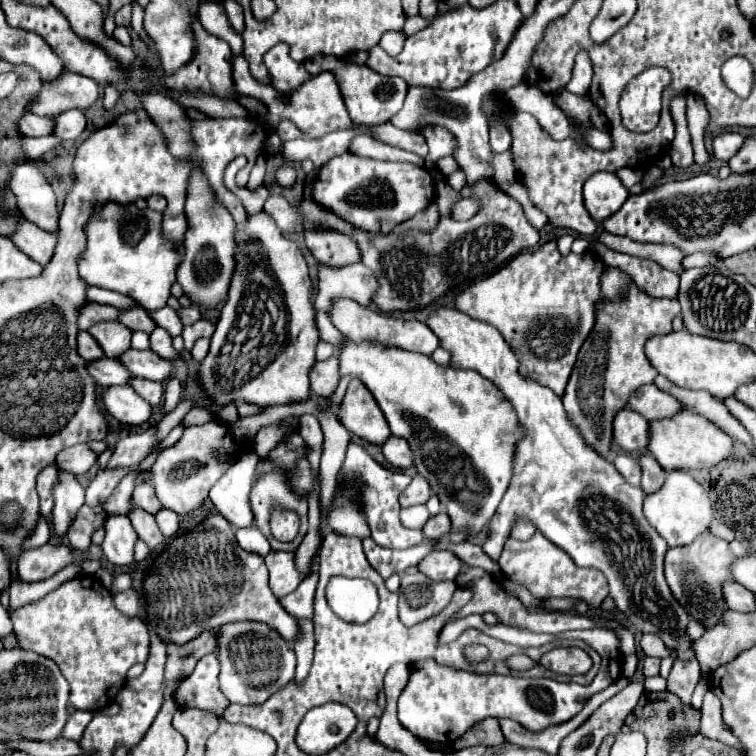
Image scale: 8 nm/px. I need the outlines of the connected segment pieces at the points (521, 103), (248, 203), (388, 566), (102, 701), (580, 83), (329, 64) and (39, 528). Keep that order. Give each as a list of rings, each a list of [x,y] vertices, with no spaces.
[[[519,84],[511,90],[507,90],[507,104],[511,110],[521,110],[539,120],[543,130],[553,140],[565,140],[567,138],[567,118],[549,94],[543,94],[539,88],[533,88],[529,84]]]
[[[231,184],[229,188],[231,188],[231,192],[233,192],[235,196],[241,198],[241,202],[243,202],[243,206],[245,206],[245,210],[247,210],[249,214],[255,214],[255,212],[263,210],[263,202],[265,202],[267,196],[269,196],[269,190],[267,190],[263,184],[261,184],[259,188],[255,188],[255,190],[239,188],[239,186],[235,186],[235,184]]]
[[[363,538],[363,550],[369,564],[383,576],[389,578],[393,574],[403,574],[409,566],[417,566],[431,550],[435,550],[437,540],[425,540],[419,546],[407,550],[391,550],[375,544],[371,538]]]
[[[77,576],[73,580],[63,582],[59,588],[49,592],[45,598],[31,602],[23,608],[17,608],[11,612],[11,620],[15,626],[15,636],[19,638],[19,644],[23,650],[31,650],[37,654],[43,654],[57,662],[59,670],[67,678],[71,686],[69,704],[77,710],[103,710],[109,706],[119,690],[125,686],[125,674],[127,670],[137,662],[147,662],[149,656],[149,628],[141,618],[129,618],[121,614],[107,588],[101,586],[99,578],[95,576]]]
[[[580,51],[575,58],[572,78],[566,89],[575,94],[587,94],[591,86],[591,76],[593,76],[591,60],[587,52]]]
[[[317,55],[305,61],[304,66],[313,76],[323,71],[332,71],[335,74],[335,80],[341,88],[341,94],[343,94],[347,112],[353,118],[353,124],[359,124],[359,126],[385,124],[403,106],[403,100],[405,100],[405,94],[407,94],[407,82],[403,82],[403,78],[381,76],[367,66],[353,66],[351,62],[339,60],[332,55]]]
[[[41,516],[39,522],[37,522],[37,526],[35,526],[35,530],[33,530],[33,534],[29,534],[29,538],[25,538],[21,550],[29,550],[29,548],[35,548],[35,546],[41,546],[41,544],[45,544],[45,542],[49,540],[49,536],[51,536],[49,524],[47,524],[47,520]]]

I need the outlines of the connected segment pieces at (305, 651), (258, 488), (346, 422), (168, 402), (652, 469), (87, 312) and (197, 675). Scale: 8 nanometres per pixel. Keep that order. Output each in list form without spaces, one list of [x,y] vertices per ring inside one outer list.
[[[297,620],[299,622],[299,630],[301,636],[293,642],[293,650],[297,654],[297,674],[295,674],[295,682],[303,682],[303,678],[307,678],[311,662],[313,662],[313,622],[311,620]]]
[[[271,472],[267,476],[261,476],[251,490],[251,510],[255,514],[257,528],[267,536],[273,550],[295,552],[301,542],[279,542],[269,532],[271,506],[285,506],[287,510],[301,516],[301,540],[307,534],[307,498],[295,494],[283,478],[283,472]]]
[[[353,378],[349,382],[347,394],[339,408],[339,422],[351,430],[351,434],[357,434],[359,438],[371,442],[371,444],[383,444],[391,436],[391,430],[387,426],[387,420],[383,418],[383,412],[379,410],[379,404],[375,402],[373,394]]]
[[[171,377],[167,381],[163,405],[163,410],[166,414],[172,412],[177,407],[182,391],[181,383],[177,378]]]
[[[643,454],[639,458],[639,464],[643,468],[643,482],[641,488],[645,490],[645,494],[653,494],[655,490],[659,490],[663,486],[663,478],[667,476],[667,472],[659,466],[659,462],[655,462],[653,456]]]
[[[87,302],[79,314],[79,328],[81,330],[89,330],[91,326],[99,324],[99,322],[111,322],[117,320],[121,314],[119,308],[113,306],[105,306],[105,304],[97,304],[97,302]]]
[[[217,654],[203,656],[197,662],[195,672],[185,680],[181,680],[181,684],[177,686],[175,690],[177,706],[181,710],[197,708],[221,718],[223,710],[229,706],[229,700],[219,690],[219,680],[217,680],[219,668],[221,666]]]

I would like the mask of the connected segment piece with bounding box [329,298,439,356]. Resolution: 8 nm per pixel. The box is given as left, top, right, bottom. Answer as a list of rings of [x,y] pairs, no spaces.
[[[349,298],[335,300],[333,310],[331,310],[329,316],[331,316],[335,328],[339,328],[353,342],[371,342],[371,344],[381,344],[381,346],[387,346],[387,348],[401,348],[401,350],[421,352],[421,354],[427,354],[427,356],[431,356],[435,352],[435,348],[439,348],[439,338],[423,322],[391,318],[385,312],[377,312],[373,308],[361,306],[357,302],[349,300]]]

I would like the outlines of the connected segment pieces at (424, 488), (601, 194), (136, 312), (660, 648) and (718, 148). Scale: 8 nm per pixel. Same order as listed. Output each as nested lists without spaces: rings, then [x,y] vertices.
[[[415,476],[413,478],[413,484],[401,494],[401,506],[403,508],[409,508],[409,506],[415,506],[415,504],[425,504],[427,498],[431,496],[431,488],[429,488],[429,482],[423,478],[423,476]]]
[[[595,172],[583,186],[585,208],[593,220],[603,222],[613,216],[629,198],[629,190],[613,172]]]
[[[143,308],[125,310],[125,312],[121,314],[119,322],[125,324],[125,326],[129,326],[131,330],[141,330],[141,332],[147,332],[147,334],[151,334],[151,332],[157,328],[157,324],[147,316],[147,312],[145,312]]]
[[[643,634],[641,638],[641,648],[645,652],[645,656],[657,656],[657,658],[667,658],[667,646],[663,644],[663,640],[657,634]]]
[[[721,132],[713,140],[713,154],[719,160],[729,160],[733,154],[739,152],[739,146],[743,146],[743,136],[737,132]]]

